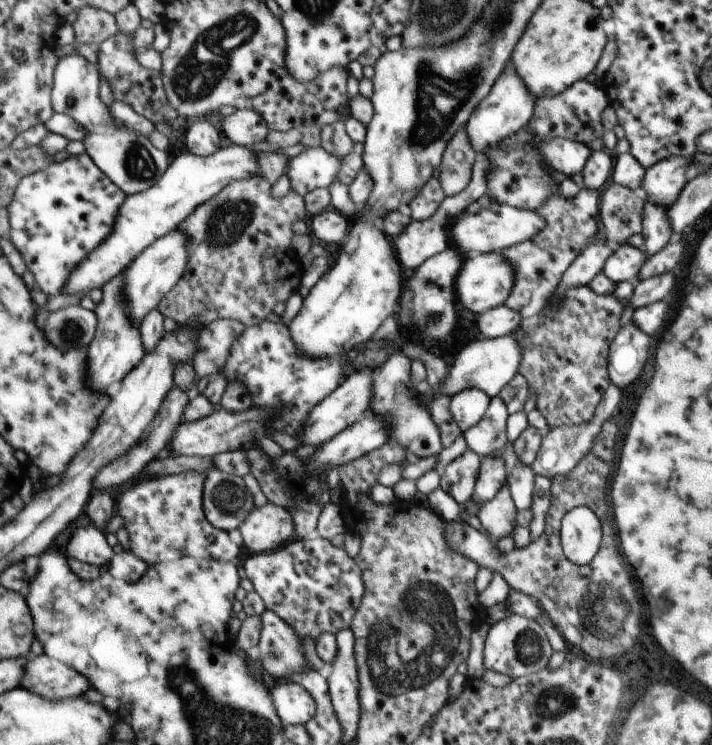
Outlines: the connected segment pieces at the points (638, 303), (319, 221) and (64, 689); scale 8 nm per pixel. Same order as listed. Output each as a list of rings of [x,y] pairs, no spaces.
[[[664,273],[663,275],[635,282],[631,298],[622,299],[621,302],[624,306],[632,306],[634,310],[638,310],[640,307],[666,300],[668,294],[674,288],[675,280],[673,273]]]
[[[328,208],[311,219],[312,232],[317,242],[328,244],[342,244],[348,233],[348,224],[351,222],[346,215],[334,208]]]
[[[44,652],[43,655],[31,658],[23,686],[38,694],[46,694],[46,698],[62,700],[90,692],[92,682],[76,667]]]

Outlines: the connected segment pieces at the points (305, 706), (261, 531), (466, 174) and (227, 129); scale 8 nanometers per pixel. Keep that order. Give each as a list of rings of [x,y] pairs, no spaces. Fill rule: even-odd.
[[[274,682],[271,693],[277,714],[287,725],[305,725],[317,714],[315,698],[300,683]]]
[[[272,503],[255,508],[240,532],[244,546],[256,553],[273,551],[297,537],[292,513]]]
[[[466,129],[458,130],[449,141],[439,174],[439,181],[448,197],[462,192],[471,183],[475,154]]]
[[[236,109],[224,117],[222,135],[230,144],[251,146],[266,139],[269,128],[266,120],[252,109]]]

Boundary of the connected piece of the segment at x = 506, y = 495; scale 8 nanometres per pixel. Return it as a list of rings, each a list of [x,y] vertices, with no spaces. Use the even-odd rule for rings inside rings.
[[[503,485],[491,501],[481,506],[477,517],[493,540],[498,541],[514,532],[517,512],[508,486]]]

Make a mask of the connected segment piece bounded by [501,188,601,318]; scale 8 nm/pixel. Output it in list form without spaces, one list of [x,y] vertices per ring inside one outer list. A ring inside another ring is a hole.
[[[584,188],[573,200],[565,199],[560,193],[551,195],[544,207],[534,211],[541,214],[547,222],[541,234],[501,252],[517,272],[514,286],[504,305],[519,312],[523,318],[545,310],[564,274],[590,245],[590,238],[601,230],[600,202],[600,192]]]

